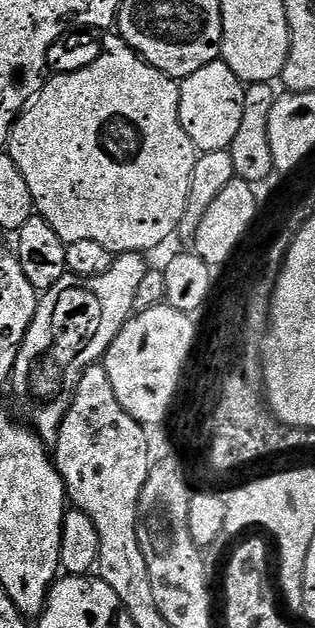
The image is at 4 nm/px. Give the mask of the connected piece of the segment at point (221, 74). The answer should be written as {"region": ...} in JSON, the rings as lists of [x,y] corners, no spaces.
{"region":[[[219,58],[203,65],[203,69],[195,69],[186,79],[180,80],[179,86],[179,121],[191,137],[191,141],[197,146],[198,152],[202,151],[227,151],[231,141],[235,141],[235,133],[239,130],[239,124],[243,122],[243,97],[246,84],[241,78],[225,64],[224,59]]]}

